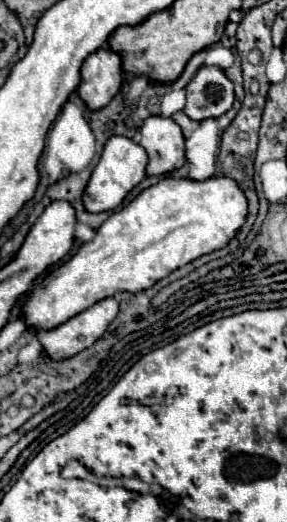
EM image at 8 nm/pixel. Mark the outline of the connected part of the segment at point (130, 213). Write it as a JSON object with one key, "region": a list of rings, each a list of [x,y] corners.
{"region":[[[229,177],[205,181],[163,179],[145,189],[127,207],[115,211],[79,251],[51,271],[31,293],[23,319],[35,329],[53,329],[117,291],[143,291],[177,267],[221,249],[241,229],[247,199]]]}

